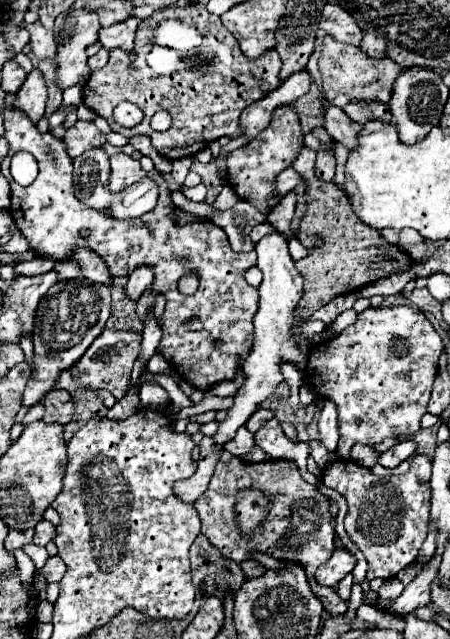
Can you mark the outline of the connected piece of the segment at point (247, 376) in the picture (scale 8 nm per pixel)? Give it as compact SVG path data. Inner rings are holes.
M274 232L256 244L256 252L258 252L258 268L262 270L264 280L258 288L260 290L260 310L254 316L254 346L252 346L250 356L244 362L244 368L242 368L244 382L234 396L234 404L228 408L226 418L222 422L218 422L218 430L212 436L212 440L218 448L224 448L226 442L234 440L236 430L248 422L248 418L256 412L258 404L268 400L276 392L276 386L284 380L284 376L280 372L282 362L290 362L294 366L306 364L308 354L304 350L300 350L298 344L294 342L294 338L292 338L294 330L298 330L302 334L302 338L306 338L306 340L310 340L312 336L326 330L326 325L322 321L302 320L302 318L294 316L294 310L304 292L304 280L302 280L302 274L296 270L294 260L288 252L288 242L278 232Z

